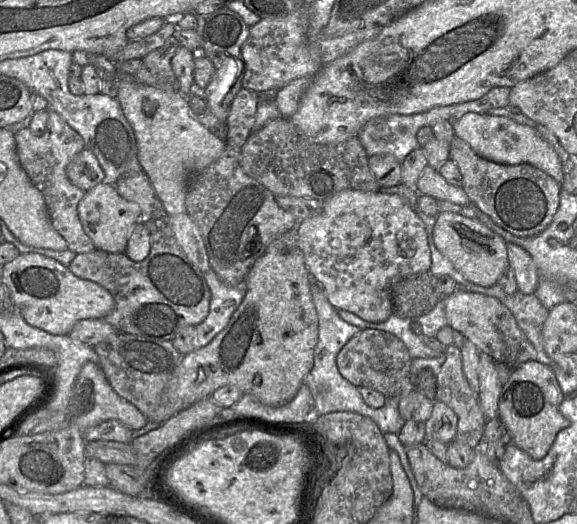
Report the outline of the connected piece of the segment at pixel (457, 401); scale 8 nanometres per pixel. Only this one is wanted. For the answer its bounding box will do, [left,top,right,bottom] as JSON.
[435,344,486,449]

